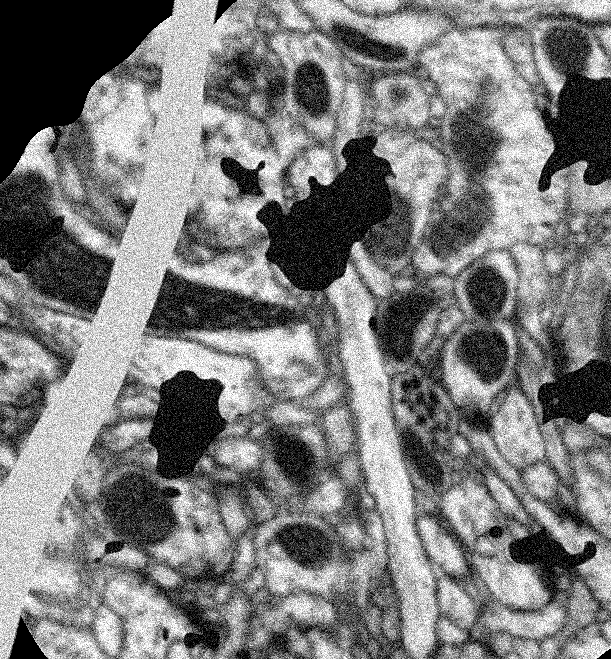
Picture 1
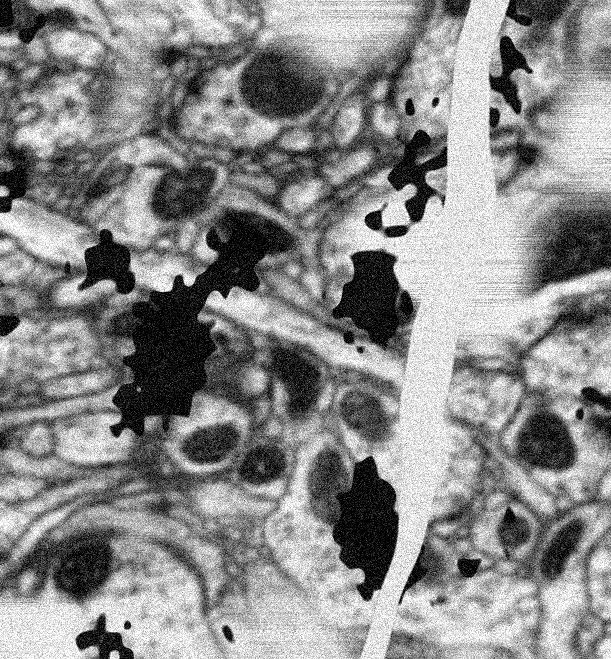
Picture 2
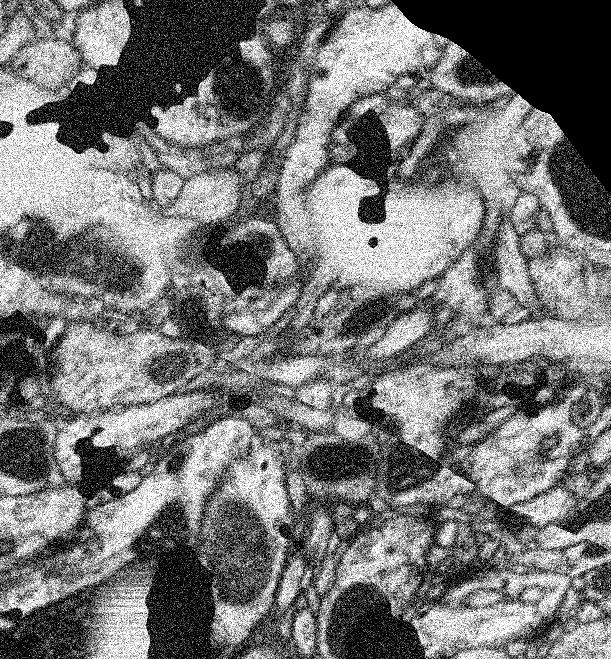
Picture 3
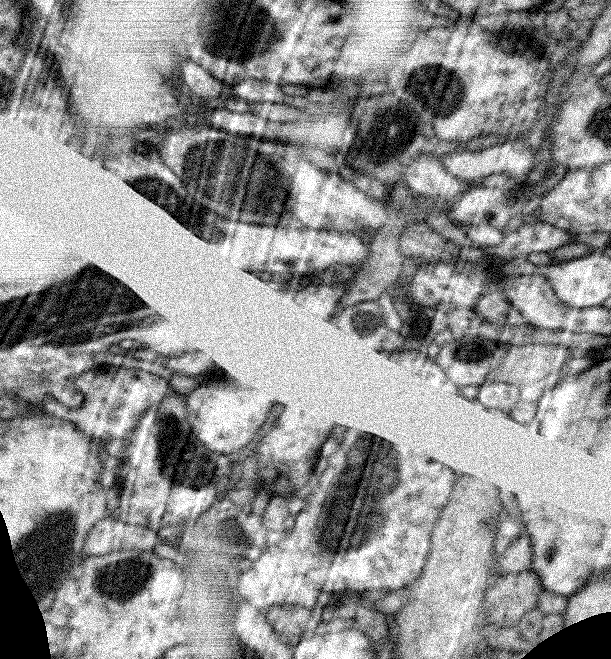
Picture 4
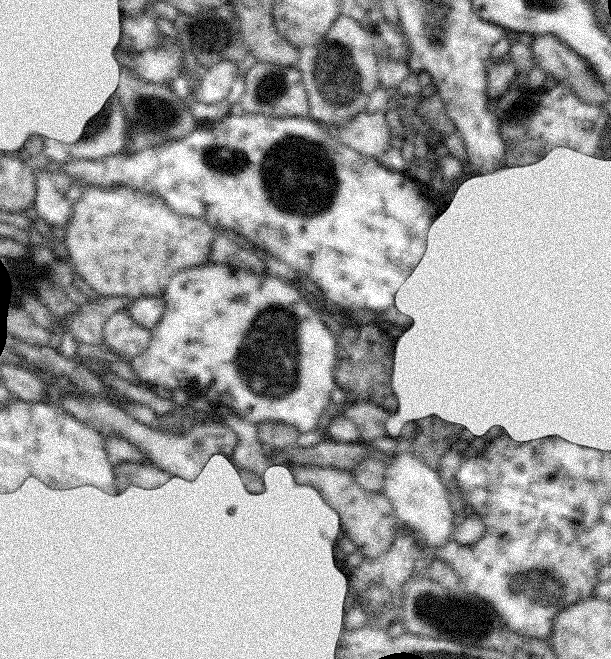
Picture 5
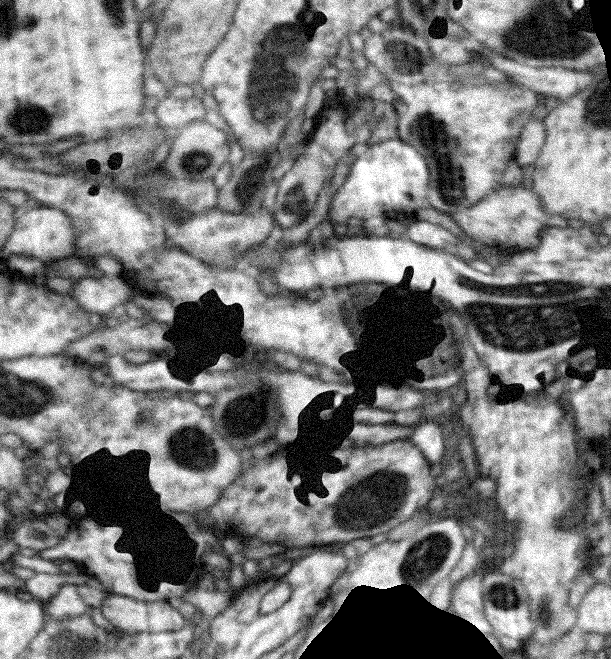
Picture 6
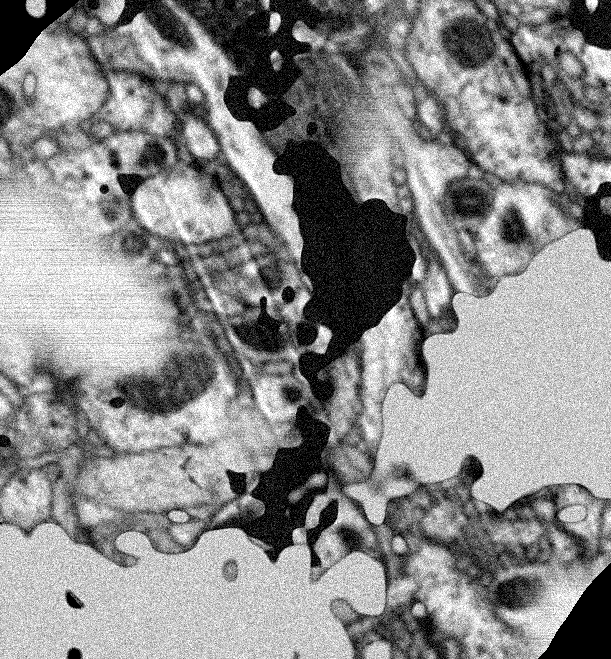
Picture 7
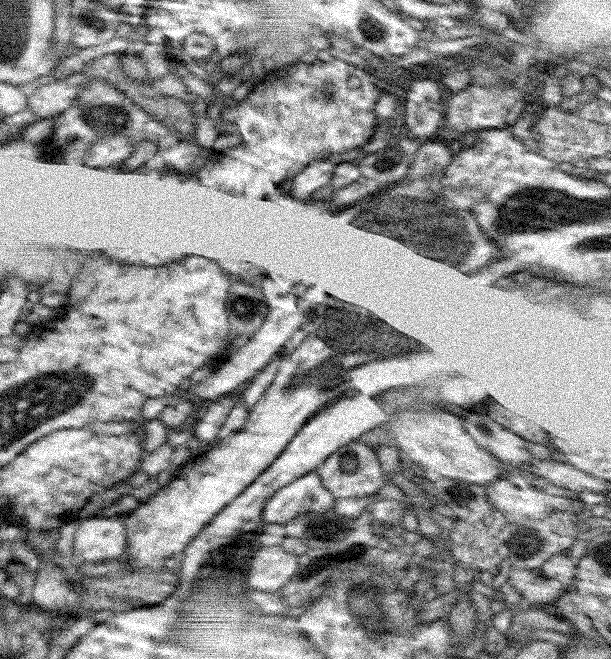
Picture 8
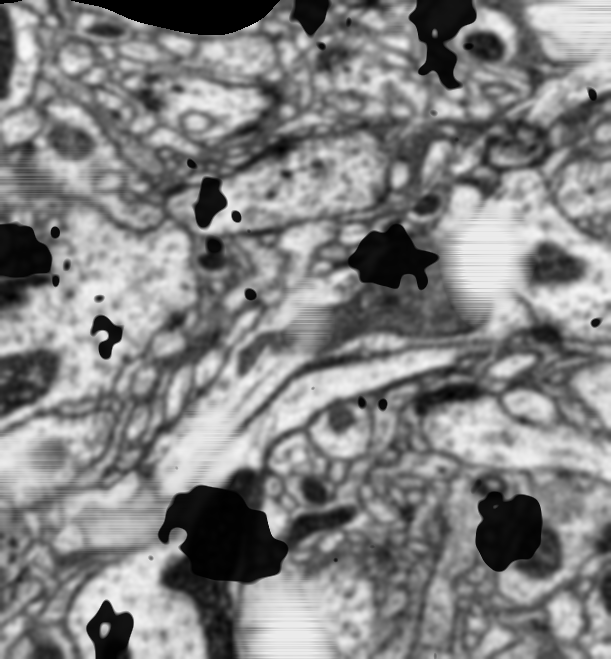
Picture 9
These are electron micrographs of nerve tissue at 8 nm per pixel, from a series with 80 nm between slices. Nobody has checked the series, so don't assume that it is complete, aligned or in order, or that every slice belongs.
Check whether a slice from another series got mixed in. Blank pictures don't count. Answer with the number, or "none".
5

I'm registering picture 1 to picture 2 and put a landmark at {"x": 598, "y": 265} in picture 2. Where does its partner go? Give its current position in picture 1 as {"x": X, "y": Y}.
{"x": 87, "y": 251}

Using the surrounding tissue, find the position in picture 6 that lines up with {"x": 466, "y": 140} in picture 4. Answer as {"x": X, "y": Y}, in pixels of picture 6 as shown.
{"x": 166, "y": 399}

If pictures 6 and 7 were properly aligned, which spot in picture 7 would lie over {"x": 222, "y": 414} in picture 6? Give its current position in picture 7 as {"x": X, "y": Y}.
{"x": 470, "y": 221}

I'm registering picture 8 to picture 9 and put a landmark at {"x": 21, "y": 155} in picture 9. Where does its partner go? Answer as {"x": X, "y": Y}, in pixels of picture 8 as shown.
{"x": 47, "y": 130}

